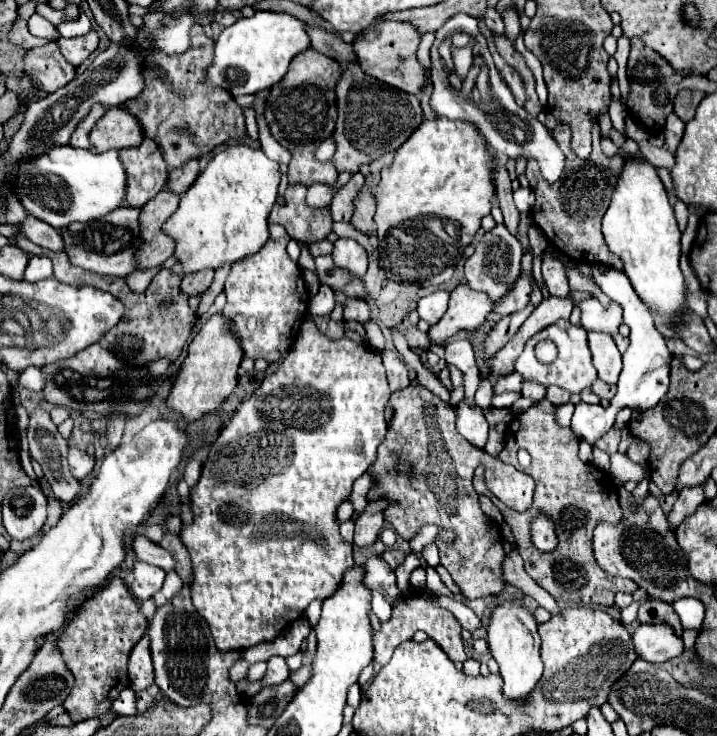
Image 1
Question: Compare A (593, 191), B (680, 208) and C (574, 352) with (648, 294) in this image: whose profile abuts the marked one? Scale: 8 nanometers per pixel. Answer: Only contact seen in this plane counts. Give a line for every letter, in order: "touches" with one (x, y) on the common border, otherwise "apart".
A: touches (603, 216)
B: touches (675, 217)
C: apart

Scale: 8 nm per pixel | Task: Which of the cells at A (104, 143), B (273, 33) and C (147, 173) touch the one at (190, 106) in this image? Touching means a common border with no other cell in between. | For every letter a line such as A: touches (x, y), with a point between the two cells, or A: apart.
A: touches (135, 119)
B: touches (213, 84)
C: touches (160, 150)

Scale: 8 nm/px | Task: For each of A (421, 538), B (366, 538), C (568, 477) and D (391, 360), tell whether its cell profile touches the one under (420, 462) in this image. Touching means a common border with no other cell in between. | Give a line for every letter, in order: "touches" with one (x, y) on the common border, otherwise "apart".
A: touches (437, 527)
B: touches (386, 507)
C: touches (496, 495)
D: touches (399, 389)

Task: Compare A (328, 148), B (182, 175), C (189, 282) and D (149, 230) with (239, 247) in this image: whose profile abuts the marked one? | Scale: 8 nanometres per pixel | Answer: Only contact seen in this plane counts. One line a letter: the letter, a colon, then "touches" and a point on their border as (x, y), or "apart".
A: apart
B: touches (190, 185)
C: touches (199, 270)
D: touches (165, 233)

